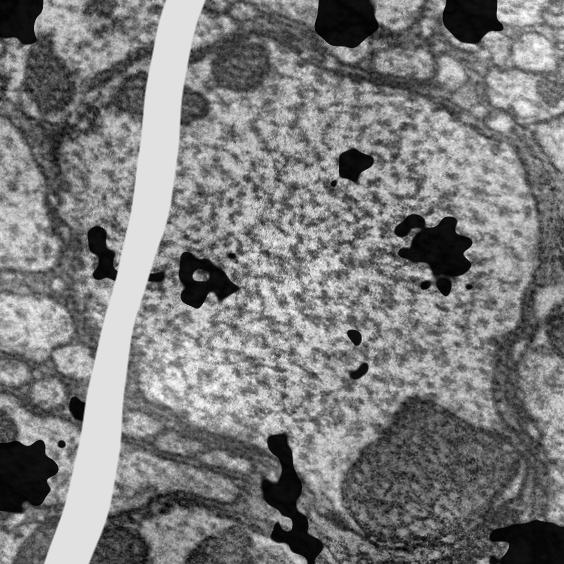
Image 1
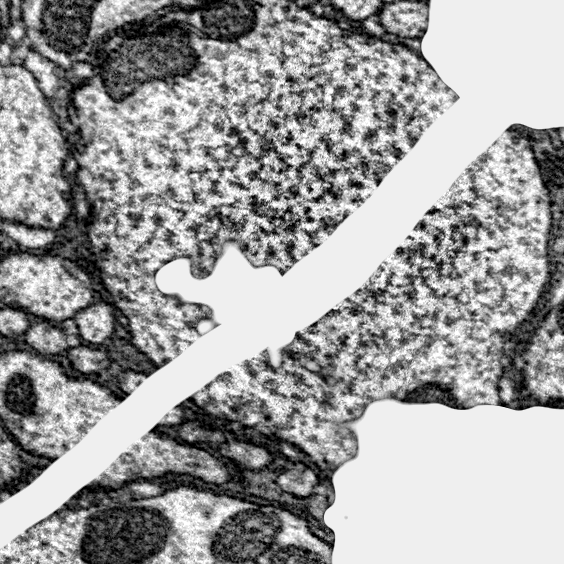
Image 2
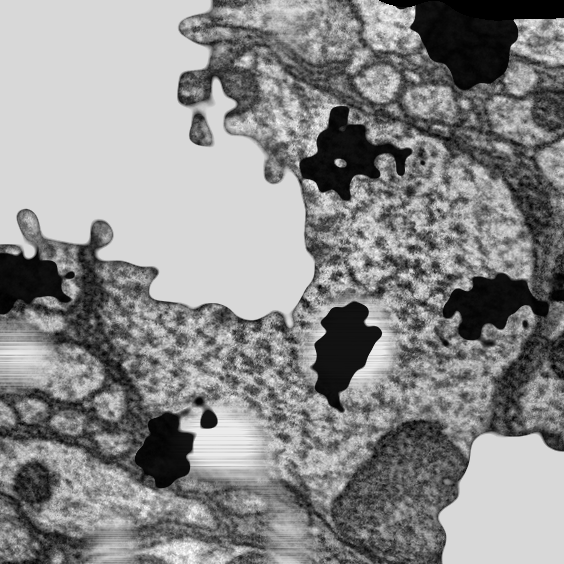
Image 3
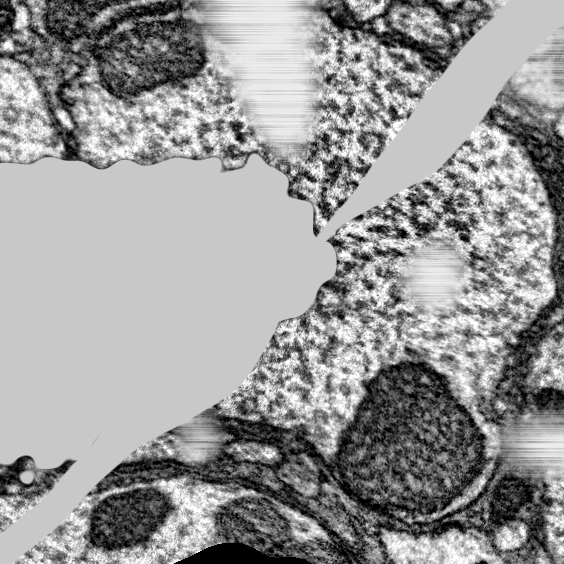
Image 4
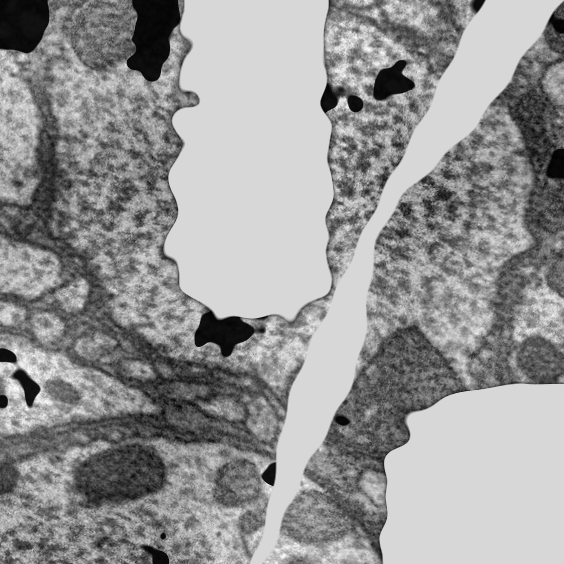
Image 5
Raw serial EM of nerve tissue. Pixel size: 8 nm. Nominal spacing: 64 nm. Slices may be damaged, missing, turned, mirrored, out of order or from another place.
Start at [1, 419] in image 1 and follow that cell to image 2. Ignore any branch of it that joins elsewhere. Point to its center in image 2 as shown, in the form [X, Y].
[58, 418]

